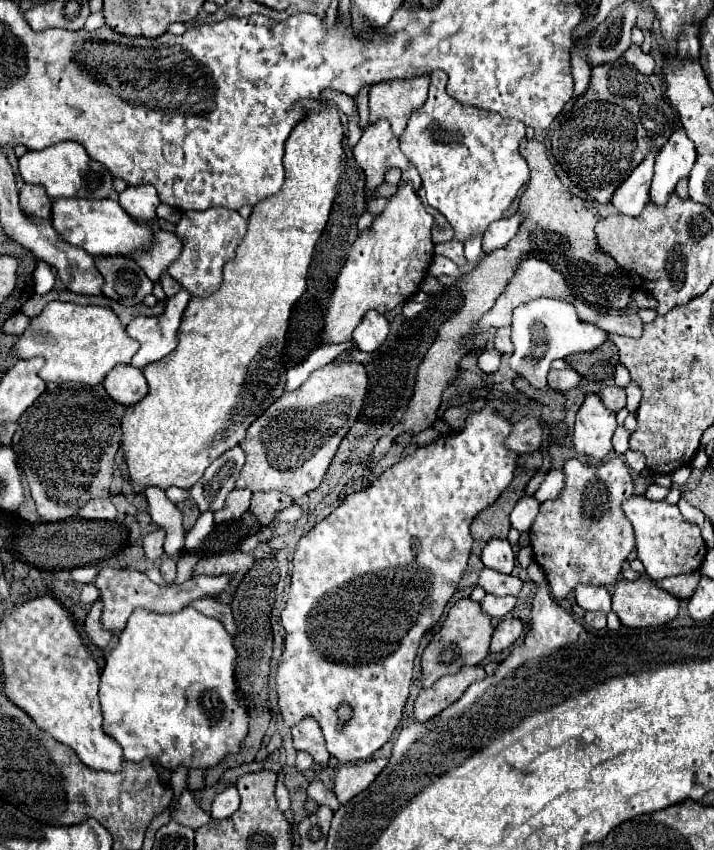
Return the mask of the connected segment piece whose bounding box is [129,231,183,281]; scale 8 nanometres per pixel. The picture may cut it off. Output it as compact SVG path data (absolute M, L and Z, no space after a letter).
M157 231L155 233L155 243L147 253L137 253L137 255L129 255L133 257L141 269L147 271L151 281L159 281L161 273L169 267L169 263L173 263L183 251L183 241L177 239L175 233L169 231Z

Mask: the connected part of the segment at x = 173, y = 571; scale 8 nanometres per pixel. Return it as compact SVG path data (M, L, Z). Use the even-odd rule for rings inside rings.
M163 557L159 571L161 571L163 581L165 581L167 585L171 585L171 583L175 581L175 577L177 577L177 567L175 567L175 561L173 561L171 557Z

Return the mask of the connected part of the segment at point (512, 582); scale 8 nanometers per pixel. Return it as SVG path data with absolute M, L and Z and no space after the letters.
M483 569L479 577L479 585L493 595L519 595L523 581L515 575L505 575L497 573L493 569Z

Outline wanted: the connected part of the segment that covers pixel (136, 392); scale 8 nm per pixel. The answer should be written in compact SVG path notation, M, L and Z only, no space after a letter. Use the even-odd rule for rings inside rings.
M131 365L113 367L113 371L109 371L109 375L105 377L103 385L117 403L125 405L133 405L149 393L149 385L143 371Z

